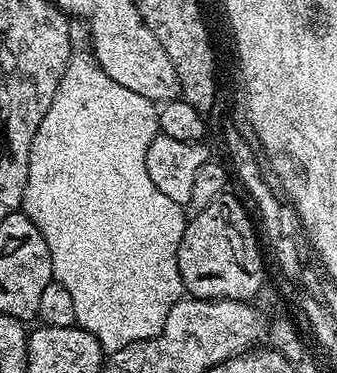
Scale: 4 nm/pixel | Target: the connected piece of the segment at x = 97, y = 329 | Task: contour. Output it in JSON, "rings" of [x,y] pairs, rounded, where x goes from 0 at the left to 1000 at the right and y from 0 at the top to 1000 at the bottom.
{"rings":[[[243,59],[211,62],[205,110],[211,113],[205,174],[193,174],[181,228],[169,228],[169,249],[157,260],[157,282],[145,282],[145,303],[134,303],[92,381],[86,464],[68,509],[62,563],[71,576],[89,582],[98,603],[110,603],[110,614],[134,635],[134,657],[145,657],[151,735],[160,756],[193,764],[193,775],[205,775],[208,791],[217,794],[217,828],[228,836],[226,869],[261,887],[306,928],[309,944],[338,946],[371,936],[386,920],[415,920],[478,895],[513,818],[546,799],[537,732],[525,721],[525,668],[537,657],[537,635],[549,625],[561,587],[552,574],[543,579],[546,547],[490,528],[490,517],[478,517],[478,507],[454,496],[442,475],[442,453],[430,453],[430,410],[460,365],[475,359],[472,300],[463,279],[445,265],[418,260],[418,249],[395,249],[395,239],[371,239],[371,228],[347,228],[347,217],[335,217],[335,206],[323,206],[323,196],[300,185],[300,174],[282,158],[270,88]]]}

